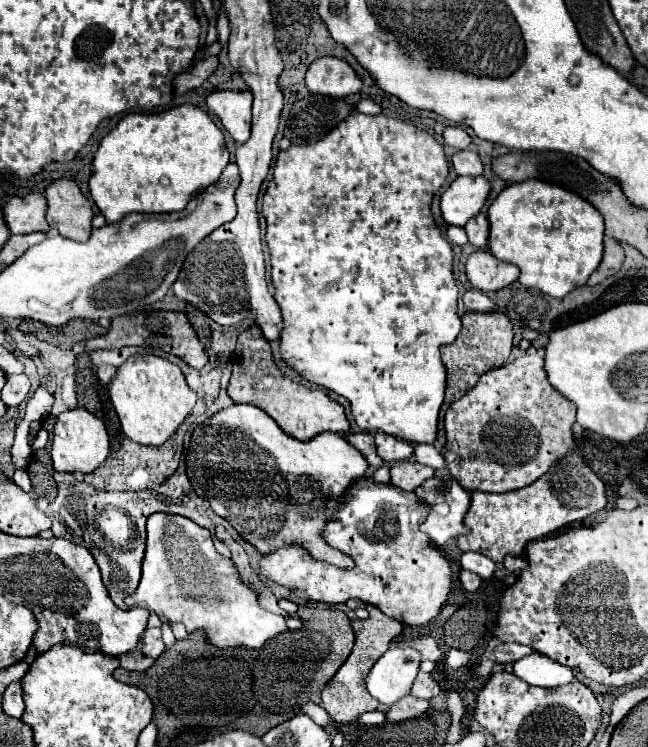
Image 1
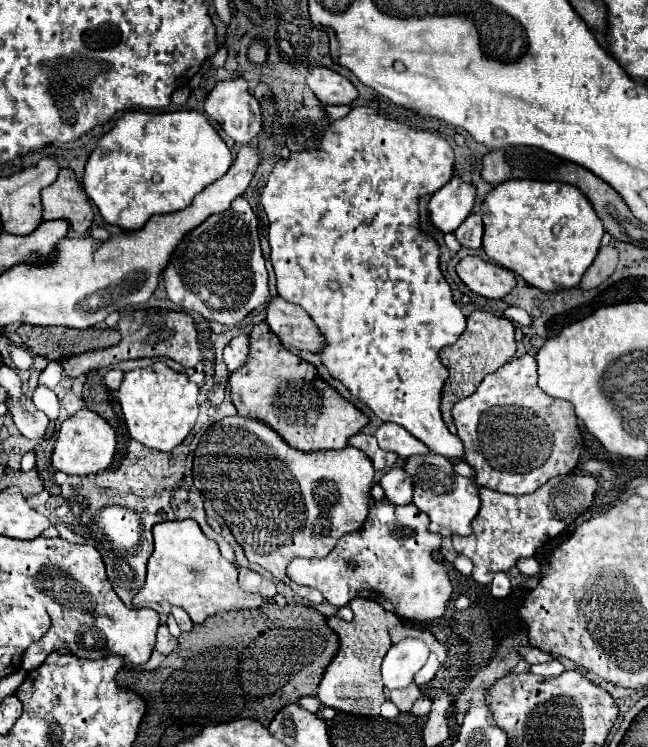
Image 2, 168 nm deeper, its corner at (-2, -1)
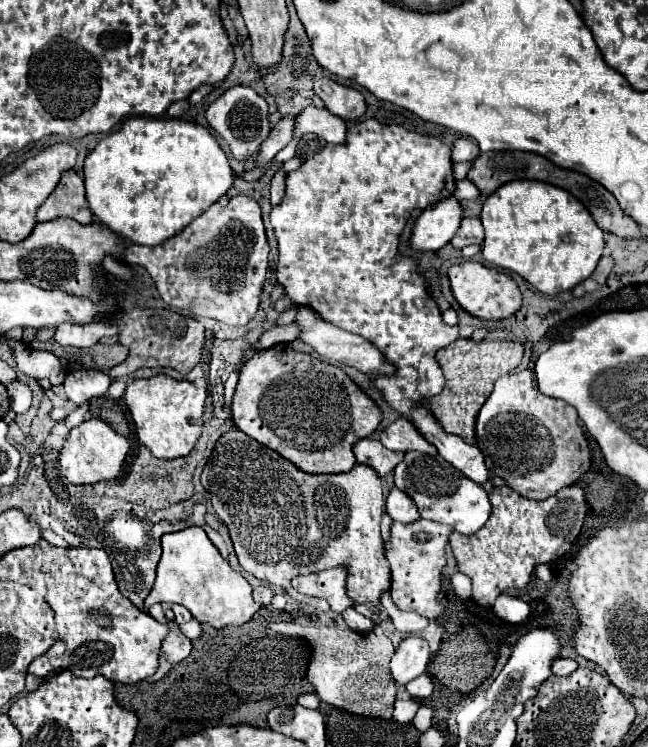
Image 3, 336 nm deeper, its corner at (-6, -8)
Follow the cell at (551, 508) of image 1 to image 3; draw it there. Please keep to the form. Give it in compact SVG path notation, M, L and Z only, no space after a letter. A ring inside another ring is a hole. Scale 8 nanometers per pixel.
M578 485L560 489L544 501L526 499L510 487L494 487L490 503L492 515L480 531L474 535L462 535L458 531L450 533L450 547L458 571L472 579L472 599L484 607L492 607L496 597L506 589L524 589L538 563L552 563L568 553L586 517L584 489Z

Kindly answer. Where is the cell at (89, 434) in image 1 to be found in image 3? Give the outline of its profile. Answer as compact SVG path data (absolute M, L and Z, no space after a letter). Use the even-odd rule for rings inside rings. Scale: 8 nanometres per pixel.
M88 419L70 431L64 449L60 451L60 469L66 475L66 479L74 485L86 485L86 483L92 485L96 481L110 481L120 473L128 451L130 443L124 435L118 435L102 419Z

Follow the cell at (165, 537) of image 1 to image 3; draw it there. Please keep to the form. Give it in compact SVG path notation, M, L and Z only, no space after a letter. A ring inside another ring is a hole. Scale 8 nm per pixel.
M202 527L166 533L162 537L162 559L158 563L156 583L144 603L146 607L154 603L180 603L192 611L194 619L216 629L226 625L244 625L260 609L260 603L252 599L250 583L228 565Z

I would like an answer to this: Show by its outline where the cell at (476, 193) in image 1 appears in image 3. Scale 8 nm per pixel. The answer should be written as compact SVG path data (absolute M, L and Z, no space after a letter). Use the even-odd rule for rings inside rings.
M448 197L424 209L414 221L410 247L414 251L436 251L450 243L458 223L462 221L462 205L456 197Z

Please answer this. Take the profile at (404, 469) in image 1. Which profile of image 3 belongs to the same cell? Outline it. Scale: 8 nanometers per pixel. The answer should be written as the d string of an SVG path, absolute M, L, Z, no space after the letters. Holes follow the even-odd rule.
M392 489L388 495L386 513L398 523L414 523L420 519L420 513L414 507L414 501L408 495L402 495L402 491L398 489Z

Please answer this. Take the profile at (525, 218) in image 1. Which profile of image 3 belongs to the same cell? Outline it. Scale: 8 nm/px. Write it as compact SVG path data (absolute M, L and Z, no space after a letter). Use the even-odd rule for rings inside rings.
M524 179L504 183L484 201L480 221L484 225L484 259L518 273L544 295L556 295L582 283L602 257L604 233L592 215L574 195L548 183Z

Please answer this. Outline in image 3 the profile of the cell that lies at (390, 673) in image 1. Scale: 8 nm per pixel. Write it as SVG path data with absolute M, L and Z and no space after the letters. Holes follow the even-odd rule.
M408 635L406 639L400 641L400 645L392 657L390 671L392 671L392 677L396 683L406 685L408 681L426 673L428 663L430 663L428 643L418 635Z

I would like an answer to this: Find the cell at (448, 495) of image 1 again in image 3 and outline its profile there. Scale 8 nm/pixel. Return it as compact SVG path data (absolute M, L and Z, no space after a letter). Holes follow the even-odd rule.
M408 451L394 469L394 487L412 497L424 519L448 525L462 535L476 533L490 517L490 501L484 487L464 477L440 455L430 457L420 451Z

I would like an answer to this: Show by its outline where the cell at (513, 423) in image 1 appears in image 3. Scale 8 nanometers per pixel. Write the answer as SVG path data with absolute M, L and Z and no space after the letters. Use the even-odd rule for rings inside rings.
M528 369L504 375L496 381L494 391L480 409L476 421L476 445L482 449L490 473L506 479L512 489L516 489L522 497L530 499L548 499L562 487L574 485L590 469L588 441L582 427L578 425L576 409L570 407L566 401L542 395L536 387L534 373Z

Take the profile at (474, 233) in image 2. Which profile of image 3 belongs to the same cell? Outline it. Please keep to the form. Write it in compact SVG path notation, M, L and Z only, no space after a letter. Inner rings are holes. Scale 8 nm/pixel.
M466 217L460 221L460 227L456 231L456 235L452 237L450 245L454 245L456 249L462 249L466 245L474 245L474 243L482 243L484 241L484 227L480 223L478 217Z

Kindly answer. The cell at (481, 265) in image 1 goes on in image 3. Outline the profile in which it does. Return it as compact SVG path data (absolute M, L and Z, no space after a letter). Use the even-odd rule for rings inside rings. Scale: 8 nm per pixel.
M462 261L448 269L448 279L450 279L450 289L454 299L472 317L486 319L486 321L502 321L514 315L522 307L522 293L516 281L500 269L486 267L476 261Z

